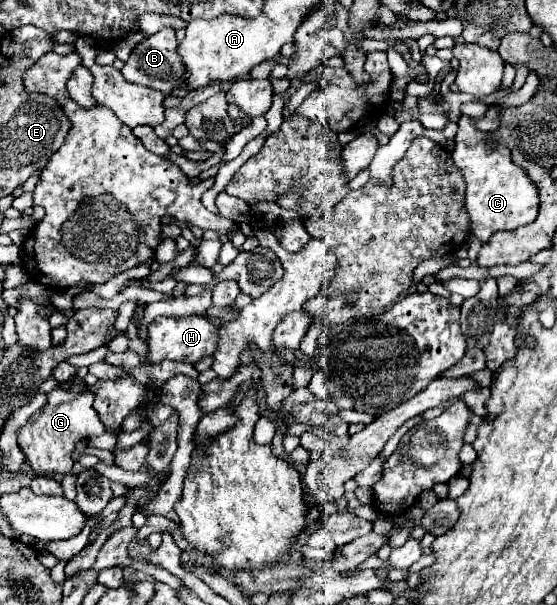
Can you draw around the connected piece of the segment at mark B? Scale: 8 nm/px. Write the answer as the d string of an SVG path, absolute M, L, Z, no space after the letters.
M161 28L159 32L145 36L131 52L129 60L125 62L125 66L121 68L121 74L125 80L131 80L133 84L143 84L155 90L163 90L165 94L175 94L177 98L183 98L187 94L187 90L179 88L181 86L181 76L183 76L183 64L179 62L177 56L177 38L175 38L175 30L173 28Z

